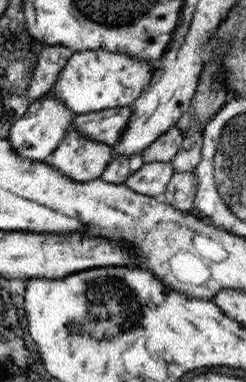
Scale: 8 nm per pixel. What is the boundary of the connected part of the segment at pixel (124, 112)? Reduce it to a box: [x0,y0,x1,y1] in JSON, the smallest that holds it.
[70,106,132,146]

